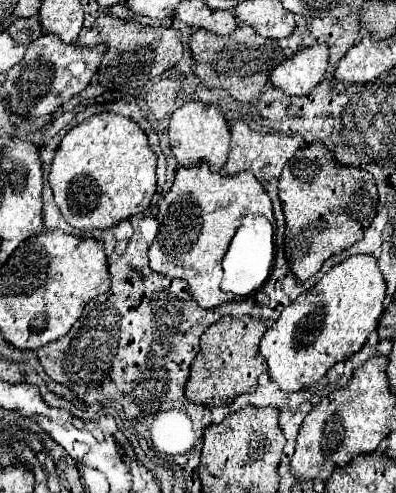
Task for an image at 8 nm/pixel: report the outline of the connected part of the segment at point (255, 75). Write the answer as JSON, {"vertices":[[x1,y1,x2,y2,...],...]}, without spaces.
{"vertices":[[237,26,235,32,227,36,209,34,209,30,195,30,189,36,189,48,193,54,191,70,207,88,223,88,237,102,253,102,261,88,265,86,265,78,269,78,269,70,285,60,279,44,269,38,257,38,249,26]]}

